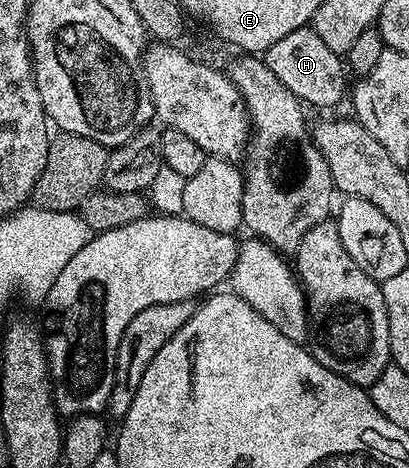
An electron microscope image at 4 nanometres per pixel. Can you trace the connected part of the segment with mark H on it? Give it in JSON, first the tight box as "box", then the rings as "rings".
{"box":[262,27,349,111],"rings":[[[308,27],[289,31],[285,39],[273,43],[273,47],[262,54],[262,59],[269,71],[273,71],[273,75],[277,75],[277,79],[281,79],[281,83],[285,83],[285,87],[289,87],[289,91],[293,91],[293,95],[304,106],[316,105],[319,109],[327,109],[323,111],[331,111],[334,110],[331,109],[334,105],[339,105],[342,101],[344,104],[345,94],[349,89],[349,73],[345,68],[344,58],[329,51],[329,46],[321,40],[321,35],[317,35],[315,29]]]}

